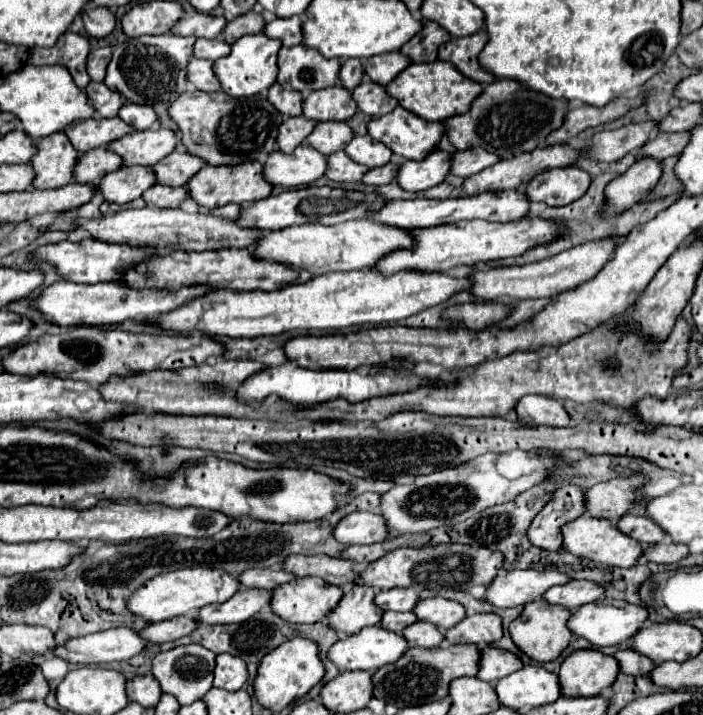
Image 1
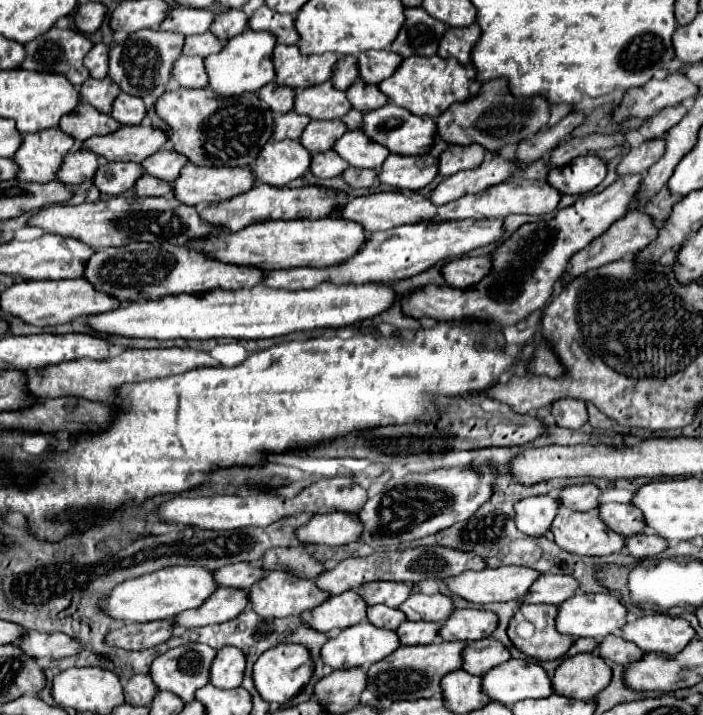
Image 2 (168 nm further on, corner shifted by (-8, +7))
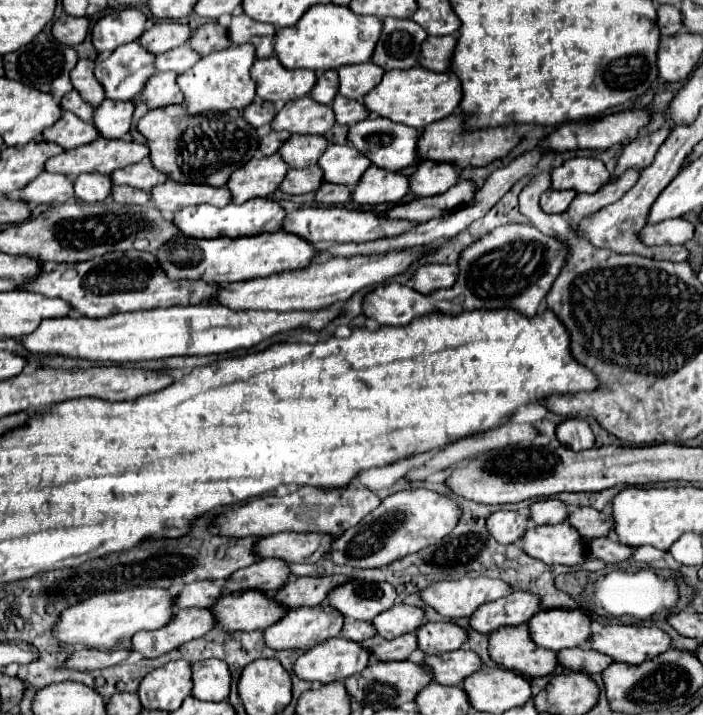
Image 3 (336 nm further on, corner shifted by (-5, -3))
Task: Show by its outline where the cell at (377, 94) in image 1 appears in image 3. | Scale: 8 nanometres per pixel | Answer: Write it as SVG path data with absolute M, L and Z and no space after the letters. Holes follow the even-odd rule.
M343 95L335 97L333 111L335 111L337 123L341 123L341 125L355 125L355 123L369 117L369 111L363 107L361 101L353 101L353 99L347 99Z

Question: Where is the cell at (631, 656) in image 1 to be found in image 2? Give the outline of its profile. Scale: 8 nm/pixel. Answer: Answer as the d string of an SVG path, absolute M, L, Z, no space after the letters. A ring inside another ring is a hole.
M608 635L602 641L598 641L596 653L604 661L614 661L618 665L626 665L644 655L636 645L630 645L628 641L624 641L622 637L616 637L616 635Z

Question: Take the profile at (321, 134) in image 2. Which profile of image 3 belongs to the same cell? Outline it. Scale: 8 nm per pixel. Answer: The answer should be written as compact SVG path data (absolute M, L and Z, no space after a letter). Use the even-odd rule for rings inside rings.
M293 135L287 143L283 143L279 153L291 169L301 169L315 165L327 145L329 141L323 135Z

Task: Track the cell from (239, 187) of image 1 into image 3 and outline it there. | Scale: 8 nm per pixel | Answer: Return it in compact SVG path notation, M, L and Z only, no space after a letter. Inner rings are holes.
M173 179L153 187L151 199L155 201L157 209L165 215L175 215L177 211L181 211L183 207L189 205L201 205L201 203L209 203L215 207L225 207L229 205L231 199L231 191L227 191L225 187L207 187L207 185L197 185L197 183L177 183Z

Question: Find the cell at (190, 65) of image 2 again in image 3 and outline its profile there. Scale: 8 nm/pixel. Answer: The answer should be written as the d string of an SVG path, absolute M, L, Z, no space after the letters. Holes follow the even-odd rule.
M173 71L155 73L137 99L145 101L151 109L173 105L173 103L183 103L183 91L179 91L179 85L175 83L175 79L177 79L177 73Z

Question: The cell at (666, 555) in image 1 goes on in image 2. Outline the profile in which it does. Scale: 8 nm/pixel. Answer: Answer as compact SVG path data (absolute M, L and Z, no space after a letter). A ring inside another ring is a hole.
M636 533L636 535L626 537L626 549L636 559L660 555L662 551L666 551L666 547L668 547L668 543L654 533Z

